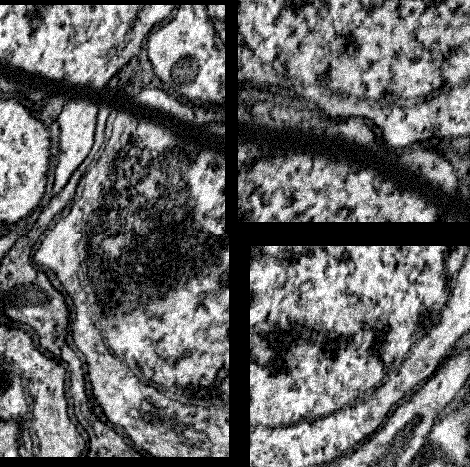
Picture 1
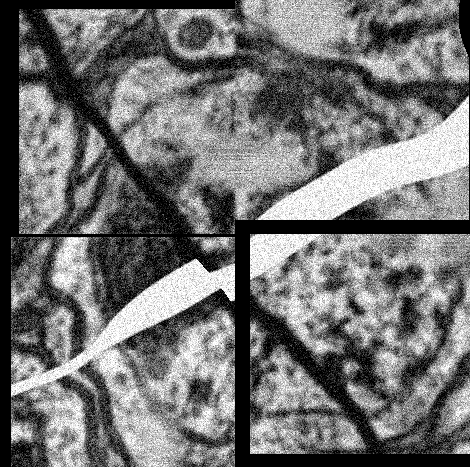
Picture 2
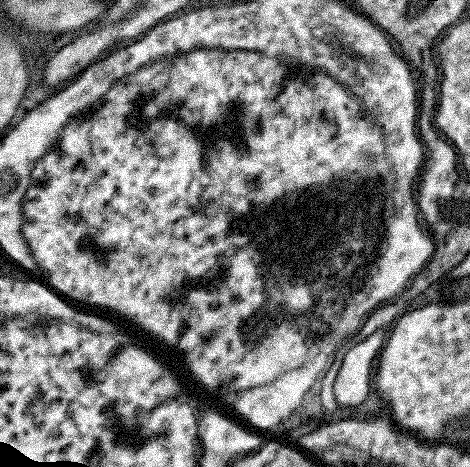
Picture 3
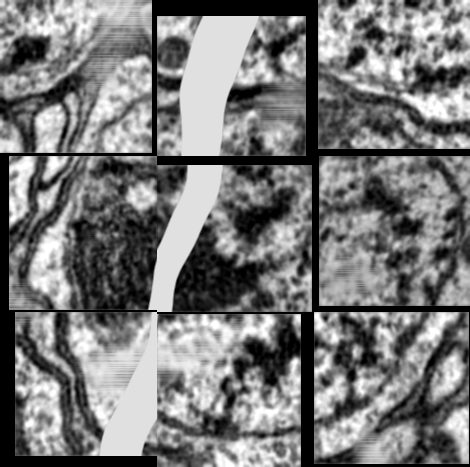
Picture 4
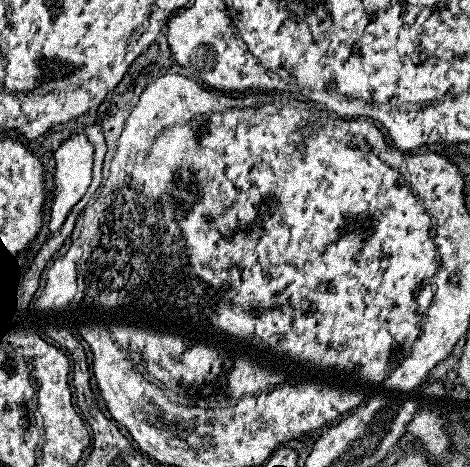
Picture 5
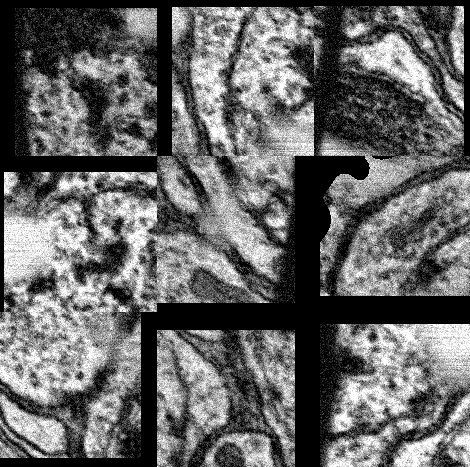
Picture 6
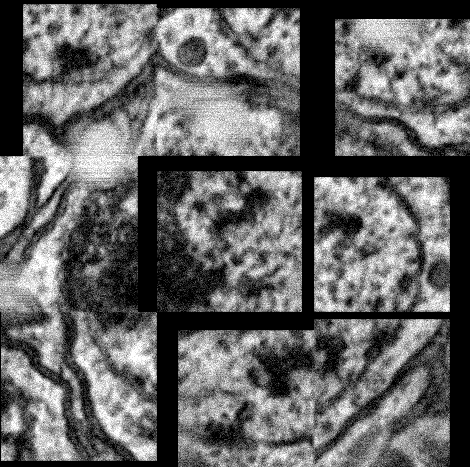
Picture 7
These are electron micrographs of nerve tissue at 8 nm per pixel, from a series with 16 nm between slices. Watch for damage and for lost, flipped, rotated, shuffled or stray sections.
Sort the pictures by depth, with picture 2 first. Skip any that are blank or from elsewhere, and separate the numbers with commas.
2, 4, 6, 3, 7, 1, 5

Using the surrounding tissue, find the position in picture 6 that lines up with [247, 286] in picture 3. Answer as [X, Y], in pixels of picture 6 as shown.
[113, 67]

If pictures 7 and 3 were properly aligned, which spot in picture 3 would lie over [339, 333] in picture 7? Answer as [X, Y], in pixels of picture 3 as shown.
[126, 130]

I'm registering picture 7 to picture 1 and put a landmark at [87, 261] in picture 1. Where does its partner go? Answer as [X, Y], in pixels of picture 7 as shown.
[68, 286]

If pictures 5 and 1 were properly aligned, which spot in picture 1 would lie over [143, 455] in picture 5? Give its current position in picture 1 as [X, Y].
[140, 450]

